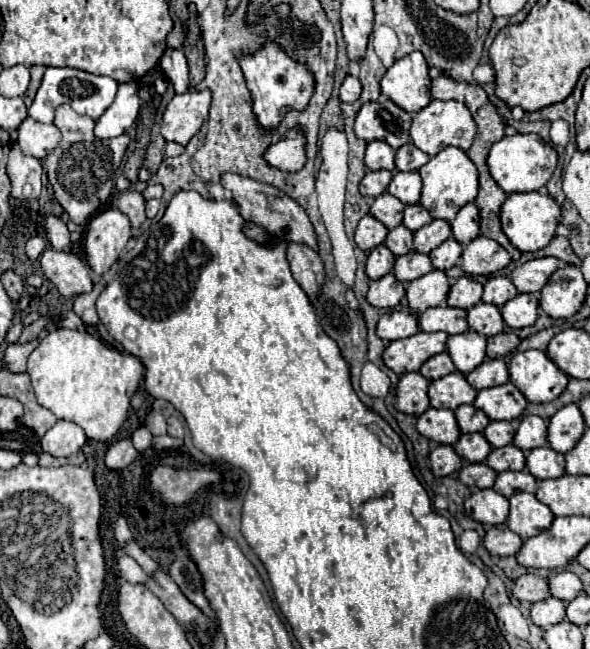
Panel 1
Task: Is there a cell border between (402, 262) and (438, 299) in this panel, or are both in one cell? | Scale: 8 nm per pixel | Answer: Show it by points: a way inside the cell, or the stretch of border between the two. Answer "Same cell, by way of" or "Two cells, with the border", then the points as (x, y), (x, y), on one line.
Two cells, with the border (406, 285), (413, 282), (413, 280), (417, 280), (417, 278), (421, 278), (421, 276), (425, 276), (425, 274), (434, 269)

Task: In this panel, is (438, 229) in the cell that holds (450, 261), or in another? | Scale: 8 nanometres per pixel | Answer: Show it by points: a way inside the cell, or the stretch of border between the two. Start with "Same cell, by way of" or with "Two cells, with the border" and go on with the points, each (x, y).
Two cells, with the border (429, 255), (435, 248), (437, 248), (437, 246), (443, 244), (443, 242), (445, 242), (447, 238), (452, 237)

